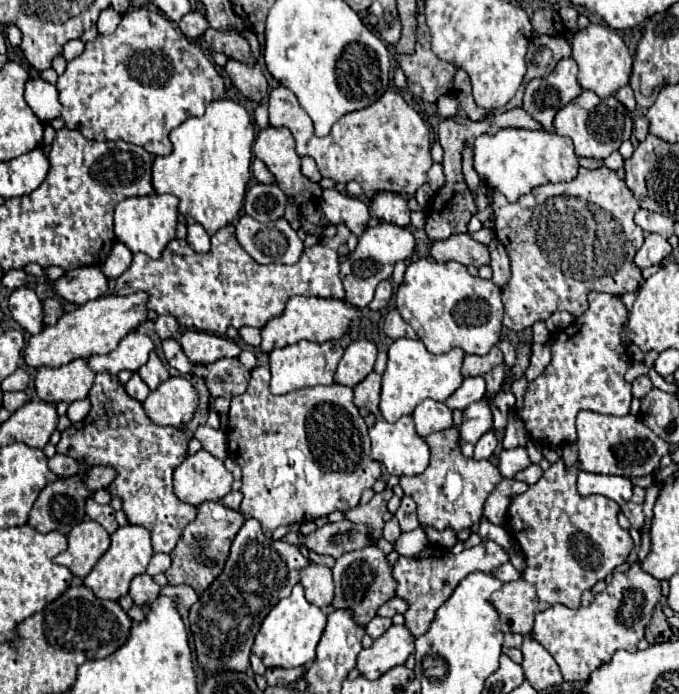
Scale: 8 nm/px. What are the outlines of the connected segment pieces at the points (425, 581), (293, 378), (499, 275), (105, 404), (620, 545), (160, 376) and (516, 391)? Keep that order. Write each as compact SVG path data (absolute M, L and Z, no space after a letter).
M481 541L479 545L463 549L457 555L453 555L447 549L433 547L433 553L429 549L427 557L419 557L419 555L415 555L415 557L399 557L395 567L393 567L393 579L397 581L395 595L401 597L403 601L407 601L407 605L409 605L407 611L403 613L405 629L413 637L419 637L423 631L427 631L427 623L431 623L431 619L435 617L437 607L441 607L447 601L447 595L451 595L451 591L455 591L455 587L469 573L475 573L475 571L493 573L505 561L509 561L507 551L501 549L495 541Z
M299 341L281 349L273 349L269 353L269 367L271 367L271 393L273 395L285 395L297 389L315 387L315 385L331 385L333 375L337 369L339 359L343 357L343 347L335 341L327 341L323 345L311 343L311 341Z
M493 239L489 243L489 251L491 251L491 269L493 269L493 283L497 287L505 287L511 279L511 267L509 267L509 259L507 259L507 251L505 247L499 243L499 239Z
M97 373L93 389L89 391L89 401L91 411L83 421L83 429L75 429L73 425L67 427L57 443L57 453L77 461L83 459L89 465L113 467L117 477L107 487L111 497L121 499L131 525L141 525L151 533L155 553L171 553L183 527L197 515L195 505L179 501L173 493L173 469L185 461L189 439L183 429L151 423L143 405L127 395L117 375Z
M563 459L555 461L535 485L529 485L529 489L521 495L513 495L507 509L509 535L521 547L521 553L527 563L523 569L523 579L533 583L537 589L537 611L545 611L547 607L557 603L571 609L579 607L581 595L589 591L597 581L611 575L619 565L623 565L633 549L631 535L617 523L619 505L603 495L581 497L577 491L577 473L579 463L565 469Z
M151 351L149 361L147 361L143 367L139 367L137 373L139 373L141 379L149 385L151 391L155 391L163 381L169 379L169 371L167 371L167 367L163 365L163 361L157 357L155 351Z
M523 375L521 379L515 379L515 381L513 381L513 385L511 385L511 393L517 397L517 409L521 409L521 405L523 405L525 385L527 385L527 379L525 379L525 375Z

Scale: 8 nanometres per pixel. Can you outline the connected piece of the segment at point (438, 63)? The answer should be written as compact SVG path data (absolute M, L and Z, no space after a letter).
M423 13L417 15L417 23L417 49L413 55L397 55L397 63L407 77L409 91L423 101L435 103L441 95L451 93L457 69L431 51L431 35Z

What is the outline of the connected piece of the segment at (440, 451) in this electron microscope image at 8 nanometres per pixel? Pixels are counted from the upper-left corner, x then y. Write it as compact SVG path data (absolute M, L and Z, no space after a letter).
M457 427L431 433L425 441L431 449L431 463L429 467L415 477L401 477L401 487L405 495L413 497L417 503L419 523L431 525L435 529L453 527L455 531L461 531L465 527L471 527L477 523L483 515L483 505L489 497L489 493L495 489L495 485L503 479L495 465L489 461L475 461L473 457L467 459L461 455L459 445L455 443L455 431Z

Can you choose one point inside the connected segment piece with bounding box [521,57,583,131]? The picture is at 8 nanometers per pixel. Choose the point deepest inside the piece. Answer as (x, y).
(544, 97)

